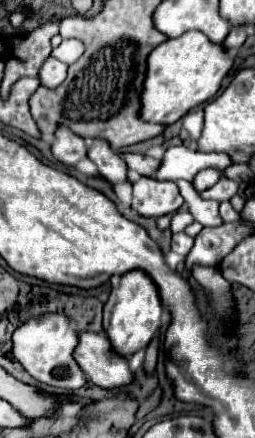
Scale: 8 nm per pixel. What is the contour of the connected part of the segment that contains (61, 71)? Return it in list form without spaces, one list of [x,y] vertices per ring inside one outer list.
[[[48,57],[40,69],[40,81],[44,87],[58,87],[66,79],[68,65],[56,57]]]

